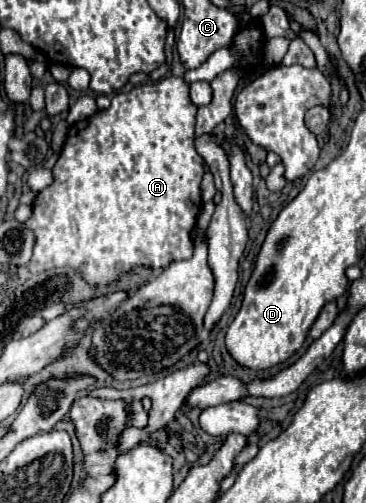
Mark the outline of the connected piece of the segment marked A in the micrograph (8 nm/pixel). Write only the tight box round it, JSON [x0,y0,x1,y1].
[25,77,205,285]

